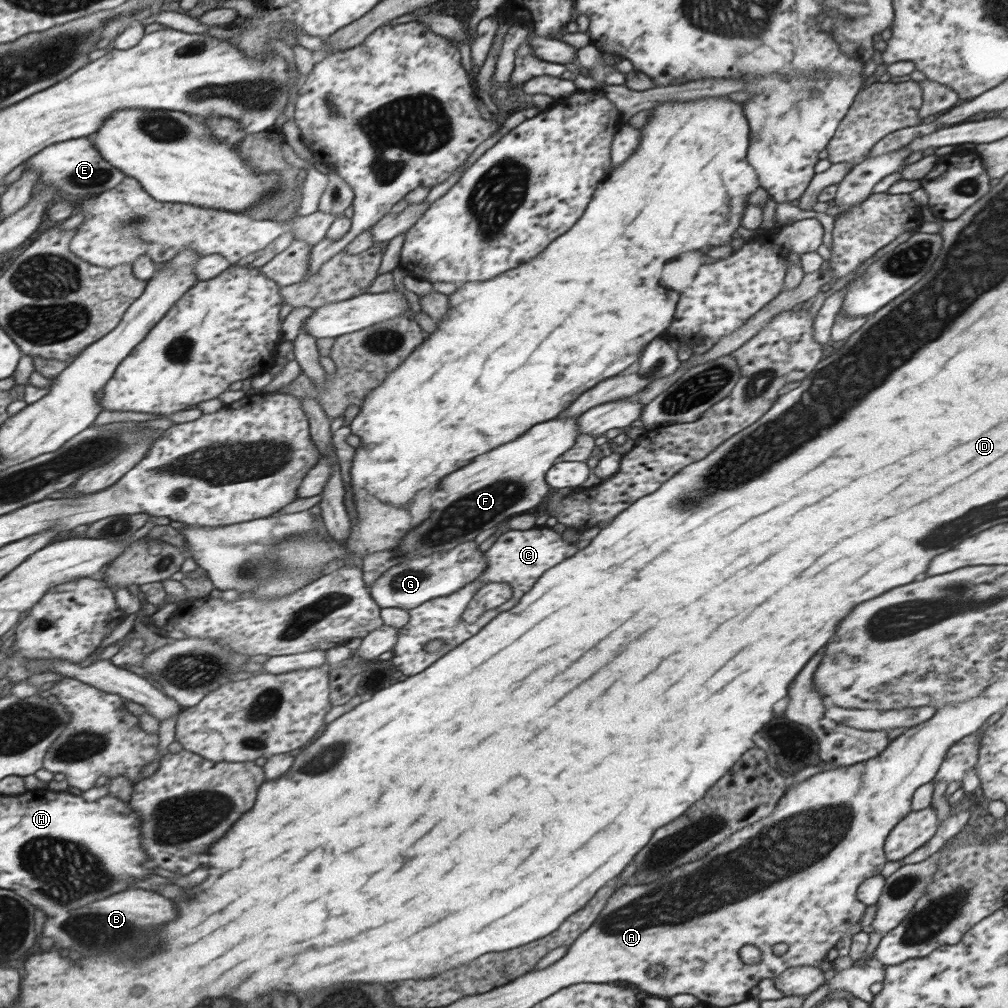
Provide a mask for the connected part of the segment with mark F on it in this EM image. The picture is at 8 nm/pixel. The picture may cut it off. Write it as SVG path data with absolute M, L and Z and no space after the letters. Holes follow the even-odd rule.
M554 418L536 424L520 437L501 444L491 452L476 456L476 462L452 472L442 482L440 506L424 520L416 530L400 540L400 546L393 547L395 556L406 555L415 559L448 551L458 544L474 541L480 532L497 527L506 517L527 513L538 506L548 494L551 486L546 483L546 473L576 444L579 418ZM410 554L410 556L408 556Z

